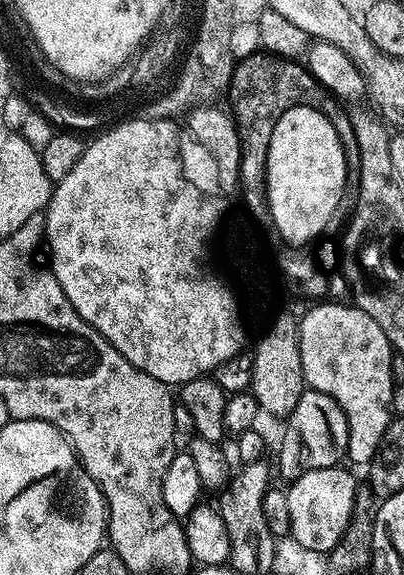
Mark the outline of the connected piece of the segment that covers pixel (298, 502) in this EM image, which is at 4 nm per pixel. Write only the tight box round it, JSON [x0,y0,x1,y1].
[285,466,359,554]

